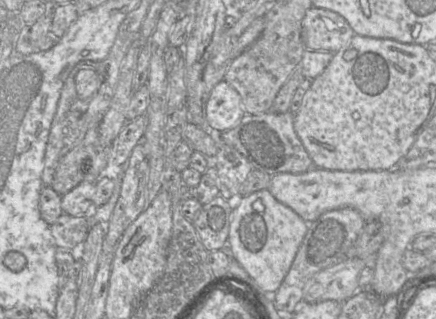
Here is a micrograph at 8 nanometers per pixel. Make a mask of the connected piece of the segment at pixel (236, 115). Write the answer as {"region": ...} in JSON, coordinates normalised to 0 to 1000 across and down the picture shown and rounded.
{"region":[[[514,251],[498,260],[472,323],[470,367],[477,392],[509,417],[544,395],[562,357],[544,285]]]}

